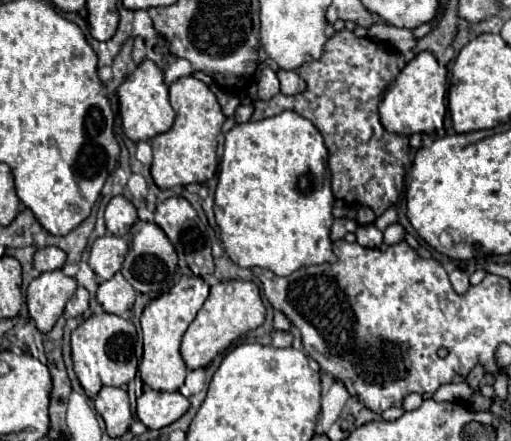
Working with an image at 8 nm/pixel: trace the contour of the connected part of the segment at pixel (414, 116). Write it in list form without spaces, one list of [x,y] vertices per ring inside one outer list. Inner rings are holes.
[[[431,52],[417,54],[407,66],[399,72],[395,82],[387,88],[381,104],[379,116],[387,132],[411,136],[415,132],[435,134],[443,128],[445,118],[445,92],[447,92],[447,70],[439,66]]]

